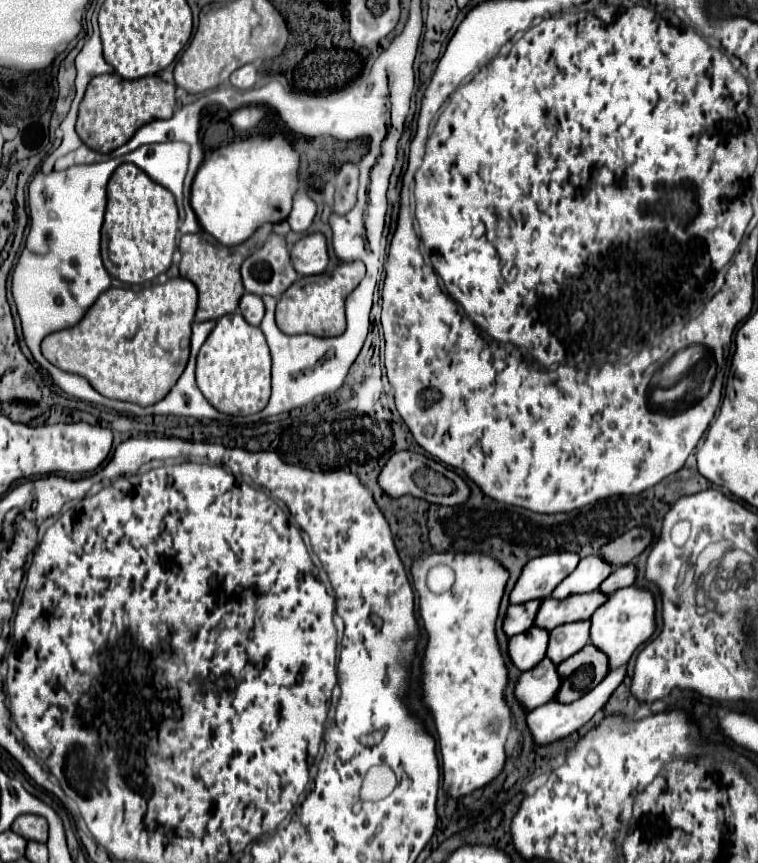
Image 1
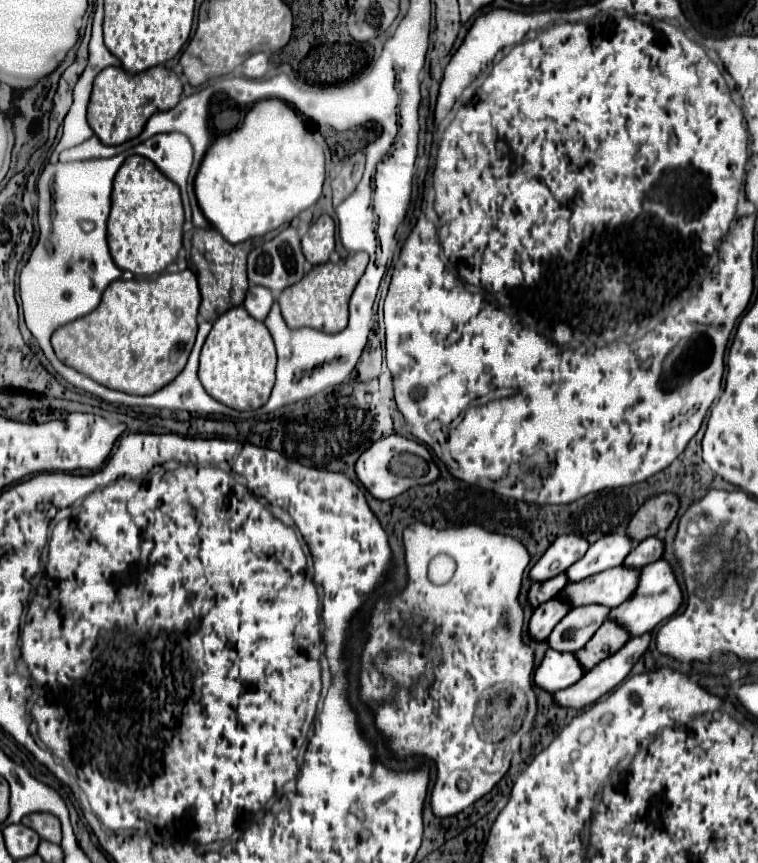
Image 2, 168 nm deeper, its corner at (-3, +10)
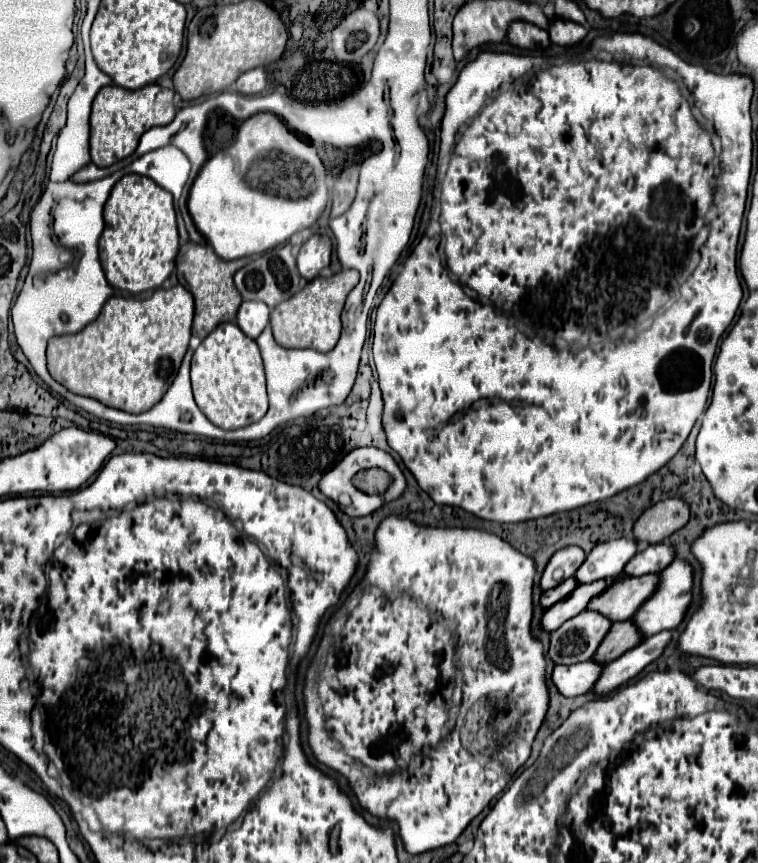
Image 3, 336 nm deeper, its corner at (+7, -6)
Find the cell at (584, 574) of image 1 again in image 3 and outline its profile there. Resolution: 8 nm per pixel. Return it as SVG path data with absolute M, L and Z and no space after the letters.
M608 540L592 548L592 552L586 556L584 564L574 574L578 584L592 584L596 580L620 576L626 562L636 554L638 544L636 540Z

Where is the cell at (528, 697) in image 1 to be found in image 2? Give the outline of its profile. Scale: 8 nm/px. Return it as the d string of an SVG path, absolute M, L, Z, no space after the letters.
M548 648L542 664L536 668L534 682L536 686L548 690L548 692L558 692L562 688L572 686L584 676L582 664L578 664L576 656L570 652L556 652Z

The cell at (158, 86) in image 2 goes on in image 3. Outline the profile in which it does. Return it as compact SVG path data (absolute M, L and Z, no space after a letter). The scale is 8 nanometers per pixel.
M148 84L138 90L124 90L120 86L104 86L94 102L92 102L92 114L90 114L90 156L92 162L100 168L114 164L116 160L122 160L130 156L140 136L150 130L152 126L164 126L174 120L176 108L172 104L174 90L162 88L160 84Z

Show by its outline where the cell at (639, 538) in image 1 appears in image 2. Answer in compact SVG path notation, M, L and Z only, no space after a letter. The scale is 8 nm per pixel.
M656 494L646 500L640 510L634 514L628 526L628 536L636 542L642 542L650 536L664 532L680 508L680 498L676 494Z

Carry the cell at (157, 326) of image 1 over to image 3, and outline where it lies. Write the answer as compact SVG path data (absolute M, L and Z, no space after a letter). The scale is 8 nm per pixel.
M174 286L168 290L158 288L148 298L112 296L104 304L102 314L94 322L90 322L84 330L80 330L78 334L56 336L48 342L48 372L56 382L66 386L74 394L94 398L106 406L130 414L140 414L144 410L150 410L172 386L180 362L188 350L192 316L194 300L192 294L182 286Z

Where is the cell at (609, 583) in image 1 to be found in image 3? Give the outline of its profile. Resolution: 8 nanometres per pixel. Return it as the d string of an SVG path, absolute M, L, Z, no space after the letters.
M654 544L640 550L624 568L626 576L644 576L662 572L674 560L674 550L668 544Z

